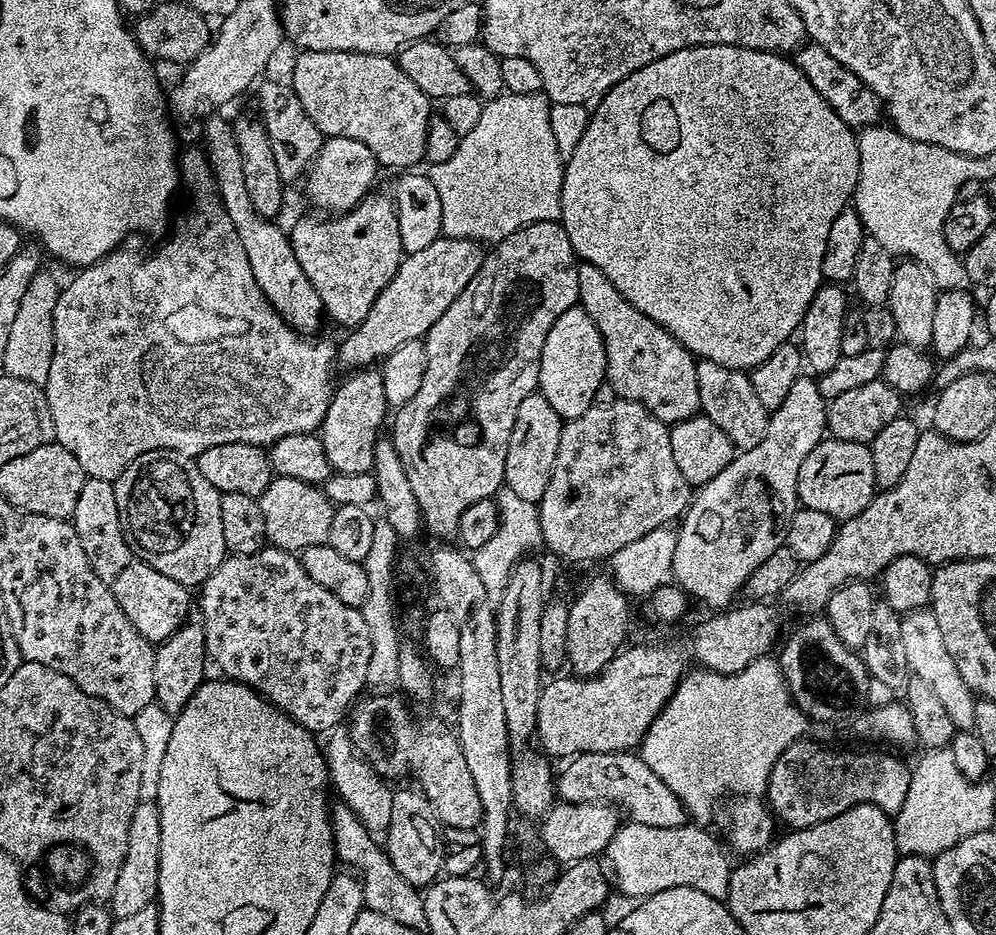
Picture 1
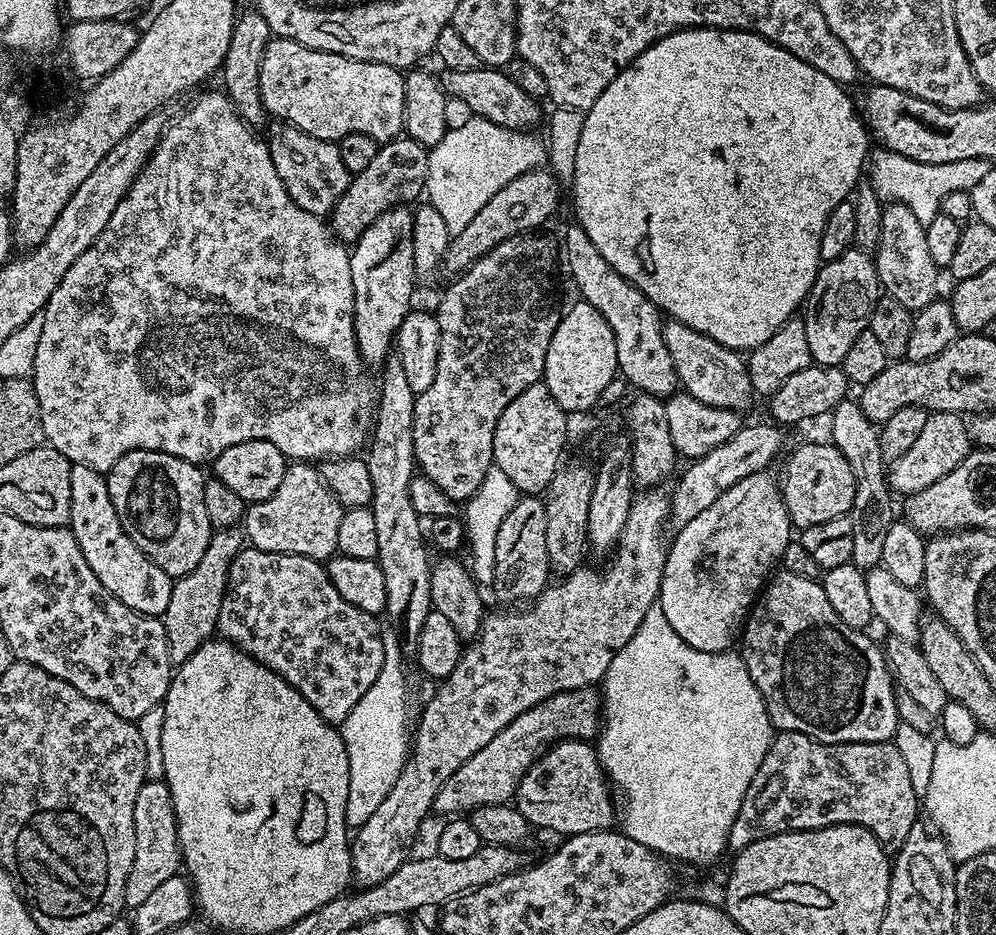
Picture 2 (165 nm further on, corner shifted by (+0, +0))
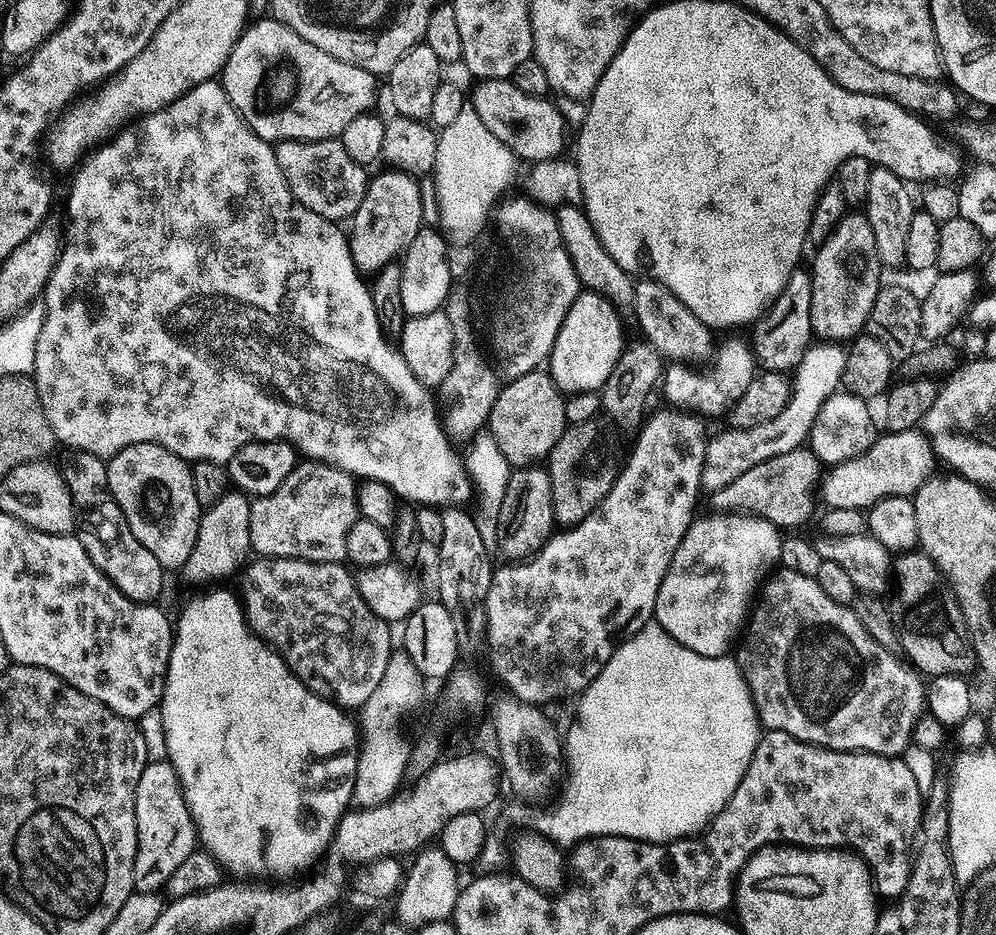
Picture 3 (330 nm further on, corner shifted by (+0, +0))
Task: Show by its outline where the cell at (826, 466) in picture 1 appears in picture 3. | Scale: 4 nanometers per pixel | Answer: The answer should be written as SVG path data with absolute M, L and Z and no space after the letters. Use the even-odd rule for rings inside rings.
M801 446L758 466L750 466L750 470L746 470L746 474L741 474L739 478L734 478L730 486L722 486L722 490L711 493L710 500L717 513L758 516L781 530L787 530L804 524L811 518L812 496L814 500L814 491L821 476L820 460L813 454L811 447Z

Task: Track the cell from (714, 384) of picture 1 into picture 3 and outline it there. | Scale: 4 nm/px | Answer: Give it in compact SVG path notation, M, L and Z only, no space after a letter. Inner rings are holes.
M640 278L635 281L632 290L630 311L636 315L636 324L641 328L643 339L660 352L661 356L672 362L696 362L704 351L707 353L713 345L713 329L708 328L666 286L656 280Z

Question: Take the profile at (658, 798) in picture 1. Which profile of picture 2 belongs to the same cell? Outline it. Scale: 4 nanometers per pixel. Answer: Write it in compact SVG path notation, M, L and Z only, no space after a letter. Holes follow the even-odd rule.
M562 740L537 756L530 770L526 770L514 797L514 806L533 829L549 828L567 838L613 827L612 819L615 816L617 819L618 808L612 805L611 791L593 745L582 740Z

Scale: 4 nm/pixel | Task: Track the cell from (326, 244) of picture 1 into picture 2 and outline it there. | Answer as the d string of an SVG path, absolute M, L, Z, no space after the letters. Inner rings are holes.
M407 134L383 141L377 147L374 159L365 170L353 175L346 193L332 209L330 227L335 235L346 244L354 244L379 216L391 208L411 205L411 200L419 201L428 183L428 154L429 149Z

